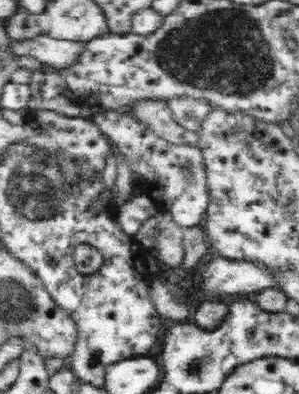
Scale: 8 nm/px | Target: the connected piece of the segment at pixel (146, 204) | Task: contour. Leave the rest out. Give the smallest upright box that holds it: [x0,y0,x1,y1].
[116,193,158,236]

